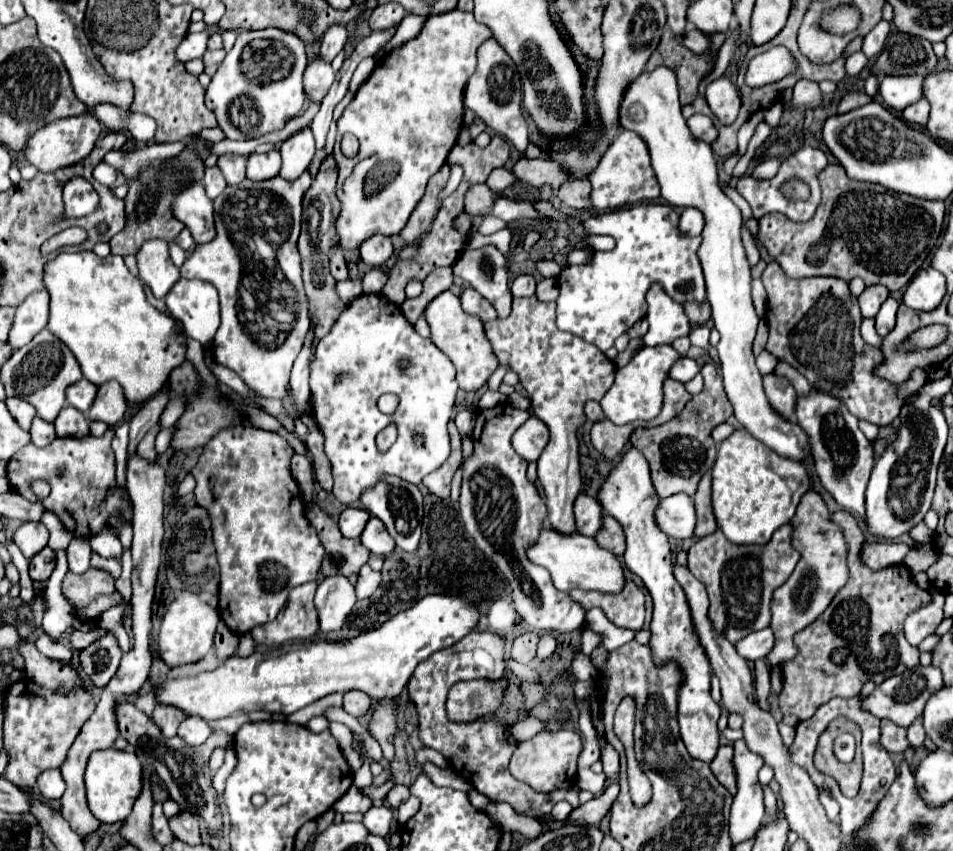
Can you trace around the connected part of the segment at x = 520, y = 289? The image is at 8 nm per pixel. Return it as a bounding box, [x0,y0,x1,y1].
[511,275,535,297]

